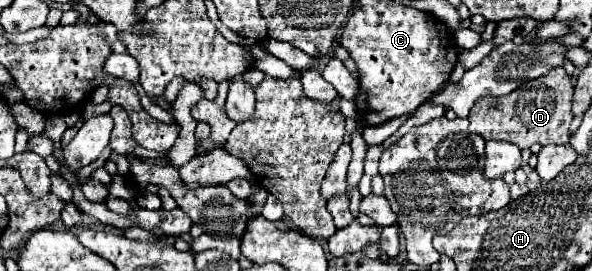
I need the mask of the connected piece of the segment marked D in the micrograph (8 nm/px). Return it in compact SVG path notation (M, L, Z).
M563 66L551 68L547 74L521 88L513 90L505 100L481 100L477 108L469 114L469 130L485 136L485 140L507 140L519 144L519 148L529 148L533 144L567 144L573 100L573 84Z

